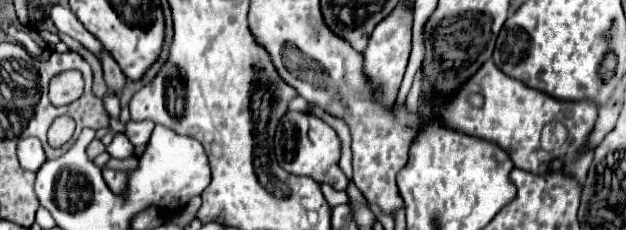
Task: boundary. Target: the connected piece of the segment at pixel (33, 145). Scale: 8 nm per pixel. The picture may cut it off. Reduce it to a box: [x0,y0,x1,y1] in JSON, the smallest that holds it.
[17,138,47,172]

